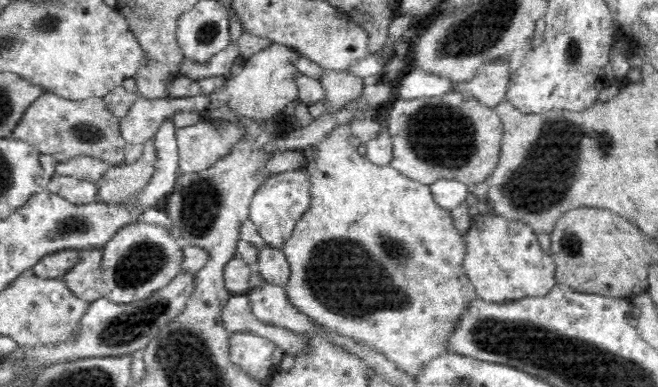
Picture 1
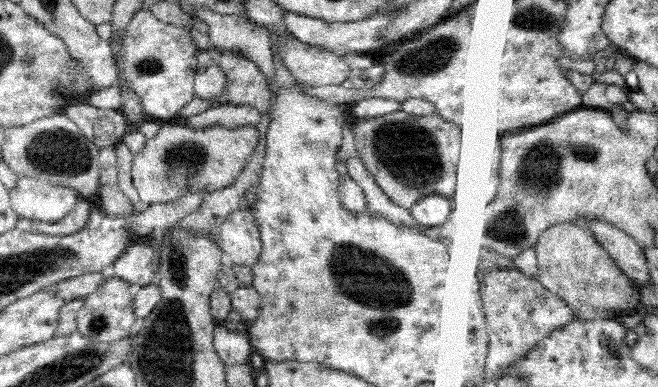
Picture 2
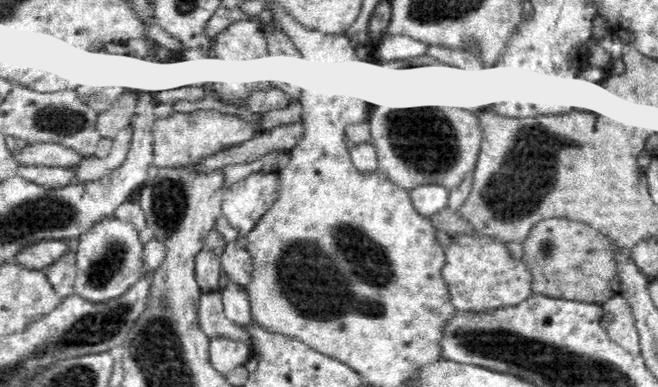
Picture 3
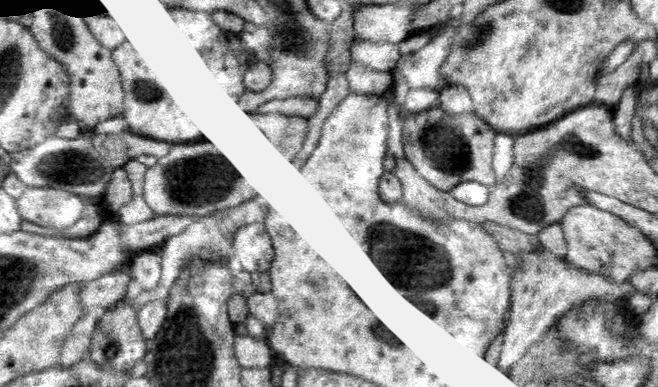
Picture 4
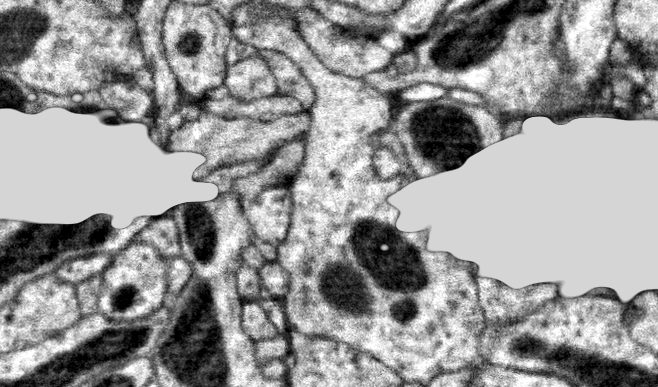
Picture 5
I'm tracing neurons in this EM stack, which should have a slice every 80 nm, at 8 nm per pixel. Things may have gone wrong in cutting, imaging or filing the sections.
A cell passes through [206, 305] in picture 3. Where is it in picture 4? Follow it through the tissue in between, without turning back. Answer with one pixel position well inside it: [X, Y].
[252, 352]

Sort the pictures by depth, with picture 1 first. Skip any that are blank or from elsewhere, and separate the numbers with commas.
1, 3, 5, 2, 4

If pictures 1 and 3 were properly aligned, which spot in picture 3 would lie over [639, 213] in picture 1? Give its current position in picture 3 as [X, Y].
[616, 222]

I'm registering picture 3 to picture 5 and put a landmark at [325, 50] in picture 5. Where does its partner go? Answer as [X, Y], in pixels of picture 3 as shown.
[310, 7]

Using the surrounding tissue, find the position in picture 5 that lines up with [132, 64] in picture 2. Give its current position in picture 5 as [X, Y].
[165, 45]

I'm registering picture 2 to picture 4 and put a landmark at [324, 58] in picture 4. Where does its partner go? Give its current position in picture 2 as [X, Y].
[273, 66]

